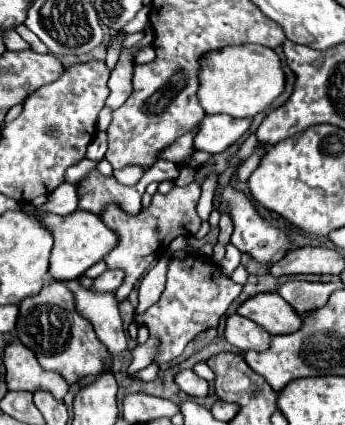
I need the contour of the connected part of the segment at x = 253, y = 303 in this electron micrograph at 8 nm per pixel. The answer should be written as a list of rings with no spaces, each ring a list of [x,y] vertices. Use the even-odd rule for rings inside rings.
[[[262,293],[248,299],[238,313],[264,327],[270,335],[288,335],[302,327],[300,315],[278,293]]]

